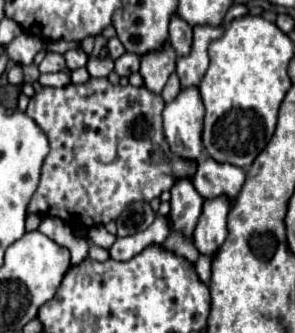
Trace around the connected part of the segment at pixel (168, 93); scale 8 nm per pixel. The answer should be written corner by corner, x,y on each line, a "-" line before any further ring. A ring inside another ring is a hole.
172,73
170,79
168,79
168,83
166,83
166,87
162,89
162,99
164,99
164,103
170,103
178,93
180,93
180,81
178,81
176,73

